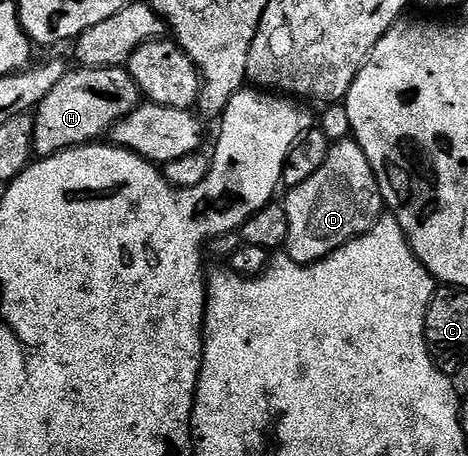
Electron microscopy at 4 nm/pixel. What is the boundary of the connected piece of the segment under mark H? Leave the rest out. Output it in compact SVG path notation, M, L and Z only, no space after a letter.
M72 68L45 95L39 108L34 110L33 153L36 158L52 157L77 145L90 145L98 142L102 135L110 134L114 127L141 104L141 94L137 83L126 68L85 69Z

